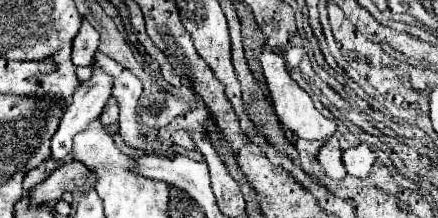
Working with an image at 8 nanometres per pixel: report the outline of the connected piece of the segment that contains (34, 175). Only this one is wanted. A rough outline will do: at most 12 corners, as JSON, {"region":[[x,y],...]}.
{"region":[[44,164],[30,170],[22,180],[24,192],[40,184],[48,174]]}

